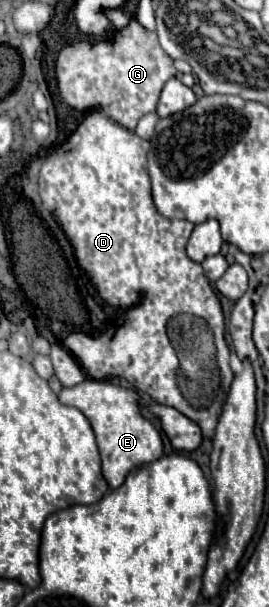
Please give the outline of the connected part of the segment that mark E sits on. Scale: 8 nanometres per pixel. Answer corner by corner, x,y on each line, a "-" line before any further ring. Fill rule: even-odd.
85,379
75,387
61,389
59,393
61,403
77,407
91,421
101,453
103,477
107,479
111,489
119,487
131,469
153,463
163,455
163,439
157,427
141,415
139,399
141,399
139,393
131,387
121,387
109,381
95,379

